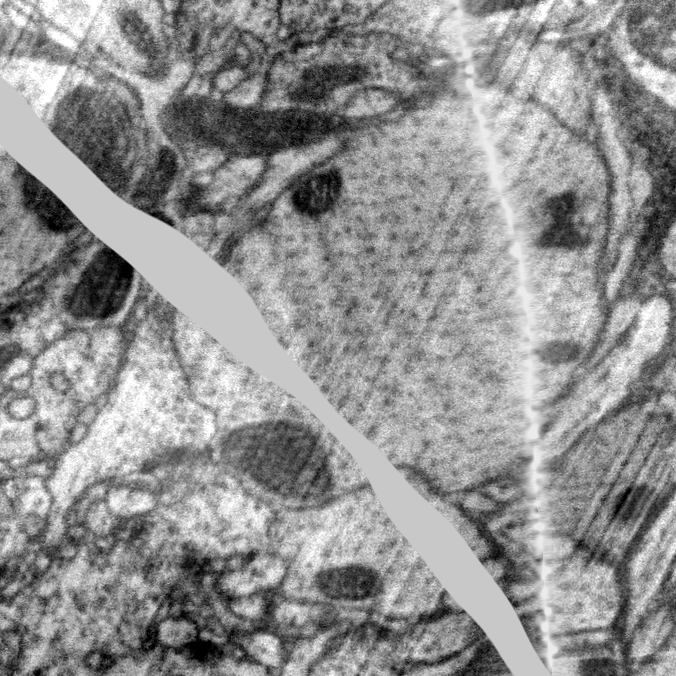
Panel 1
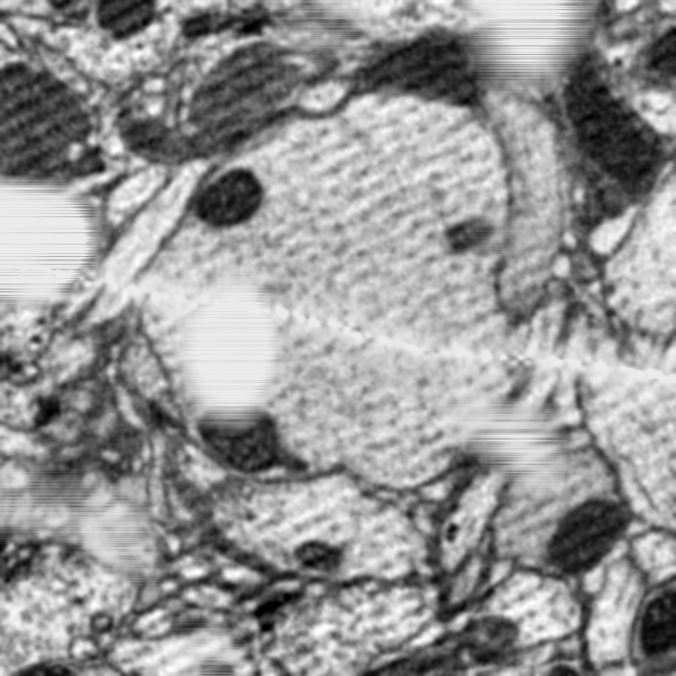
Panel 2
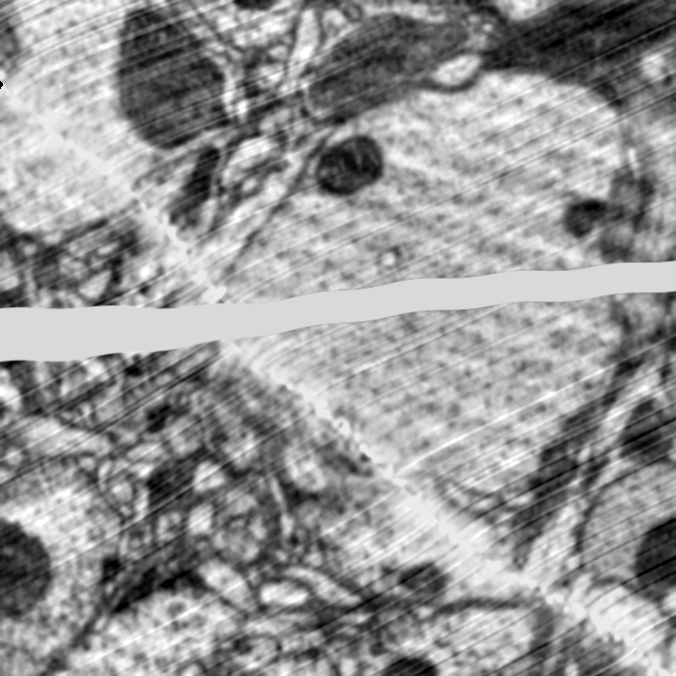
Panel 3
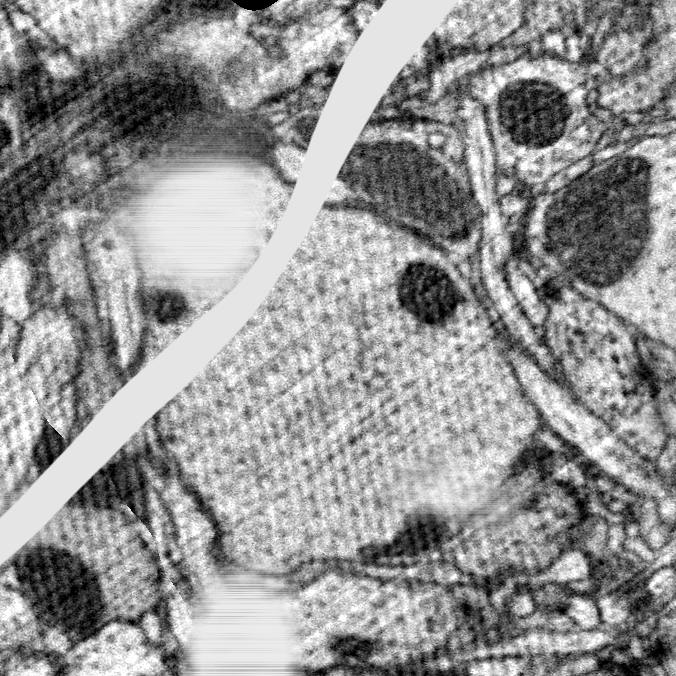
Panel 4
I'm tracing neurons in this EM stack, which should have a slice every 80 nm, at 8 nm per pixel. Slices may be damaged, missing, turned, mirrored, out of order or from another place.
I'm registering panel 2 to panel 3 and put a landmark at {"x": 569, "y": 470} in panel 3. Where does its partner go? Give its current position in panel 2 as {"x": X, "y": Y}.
{"x": 471, "y": 464}

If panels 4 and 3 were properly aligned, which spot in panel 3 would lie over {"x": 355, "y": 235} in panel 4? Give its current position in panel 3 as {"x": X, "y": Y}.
{"x": 421, "y": 115}

